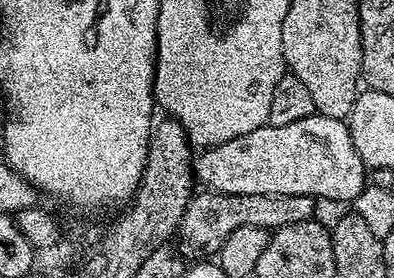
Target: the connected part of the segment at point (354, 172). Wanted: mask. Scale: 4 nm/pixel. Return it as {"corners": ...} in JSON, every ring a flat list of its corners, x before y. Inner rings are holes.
{"corners":[[318,113,284,127,267,123,263,128,256,128,227,143,208,146,196,156,194,174,200,184,203,182,206,188,218,193,309,196,345,203,357,198,367,184,367,170,355,149,348,124,342,118]]}

